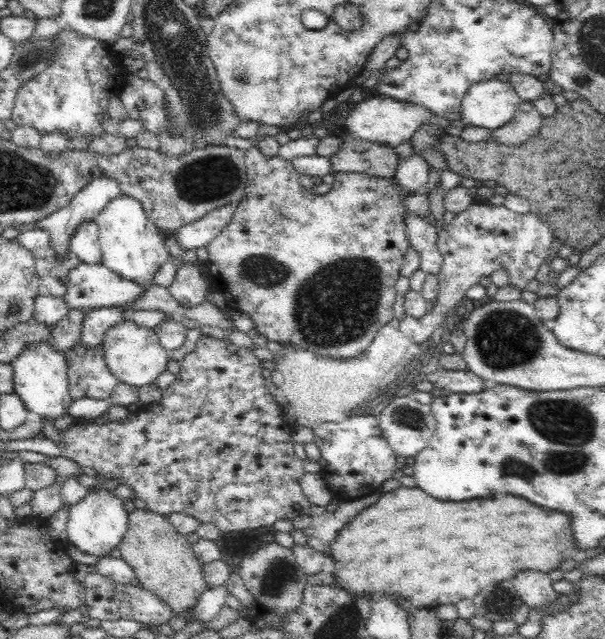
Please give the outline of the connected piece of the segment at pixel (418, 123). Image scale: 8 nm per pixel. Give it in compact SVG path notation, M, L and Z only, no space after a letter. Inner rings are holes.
M383 96L365 99L352 106L353 109L347 116L347 120L345 120L345 130L355 138L369 141L370 143L379 143L391 148L409 142L414 132L417 132L417 129L425 126L425 124L431 124L430 119L433 116L433 113L428 108L420 104L403 102Z

